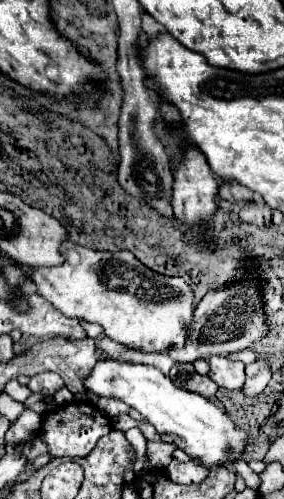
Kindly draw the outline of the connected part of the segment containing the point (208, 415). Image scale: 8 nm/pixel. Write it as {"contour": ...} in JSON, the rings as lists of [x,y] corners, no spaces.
{"contour":[[[117,360],[97,362],[91,376],[85,380],[85,386],[97,396],[119,398],[127,406],[141,412],[143,418],[157,428],[163,442],[185,450],[189,458],[197,460],[207,470],[221,468],[227,464],[227,460],[237,460],[245,452],[249,436],[227,416],[225,410],[217,408],[201,394],[175,386],[169,376],[153,366],[121,364]]]}

